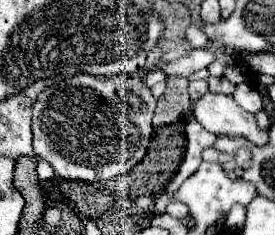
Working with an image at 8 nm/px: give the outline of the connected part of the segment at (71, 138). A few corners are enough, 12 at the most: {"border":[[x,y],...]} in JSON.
{"border":[[77,74],[33,104],[33,150],[99,182],[147,154],[137,76]]}

